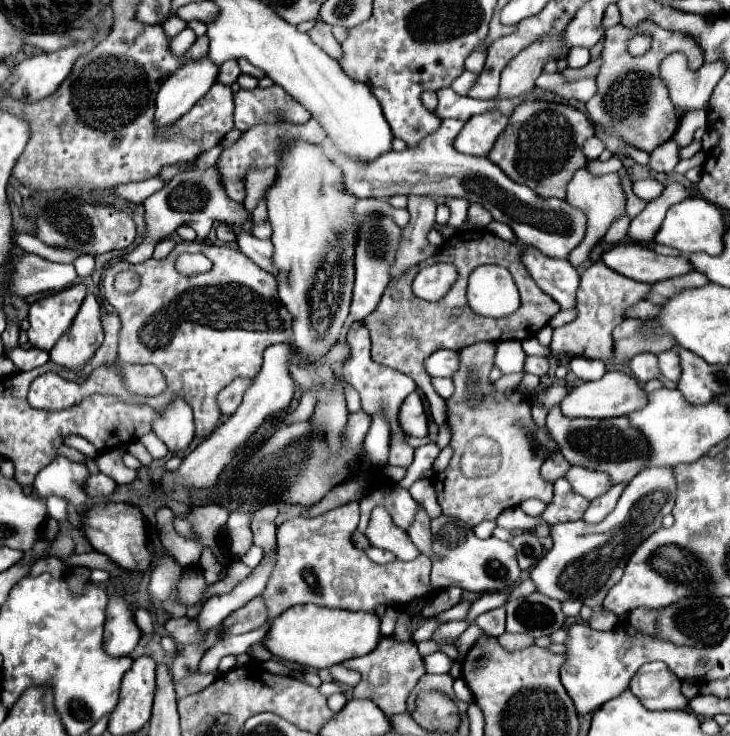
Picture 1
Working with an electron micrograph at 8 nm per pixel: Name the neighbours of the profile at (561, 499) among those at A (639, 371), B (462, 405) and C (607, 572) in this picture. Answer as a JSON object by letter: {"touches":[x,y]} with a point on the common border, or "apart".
{"A":"apart","B":{"touches":[553,493]},"C":{"touches":[564,521]}}

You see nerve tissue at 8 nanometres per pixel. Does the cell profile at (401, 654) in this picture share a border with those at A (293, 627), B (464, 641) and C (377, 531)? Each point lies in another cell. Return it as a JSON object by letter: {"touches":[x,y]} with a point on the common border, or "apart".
{"A":{"touches":[363,655]},"B":"apart","C":"apart"}

